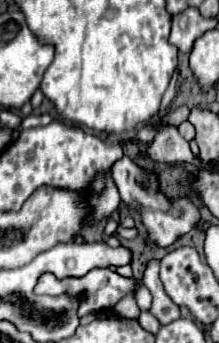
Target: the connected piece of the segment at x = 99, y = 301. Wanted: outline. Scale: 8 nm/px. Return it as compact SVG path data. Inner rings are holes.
M95 267L91 269L87 275L83 277L65 277L65 279L57 279L53 273L43 273L35 285L35 293L37 295L69 295L69 297L77 297L79 299L79 307L77 307L77 315L79 319L95 313L95 311L105 311L115 307L117 301L121 301L125 295L129 293L137 293L137 289L141 287L141 281L135 277L123 277L119 275L115 269L111 267Z

